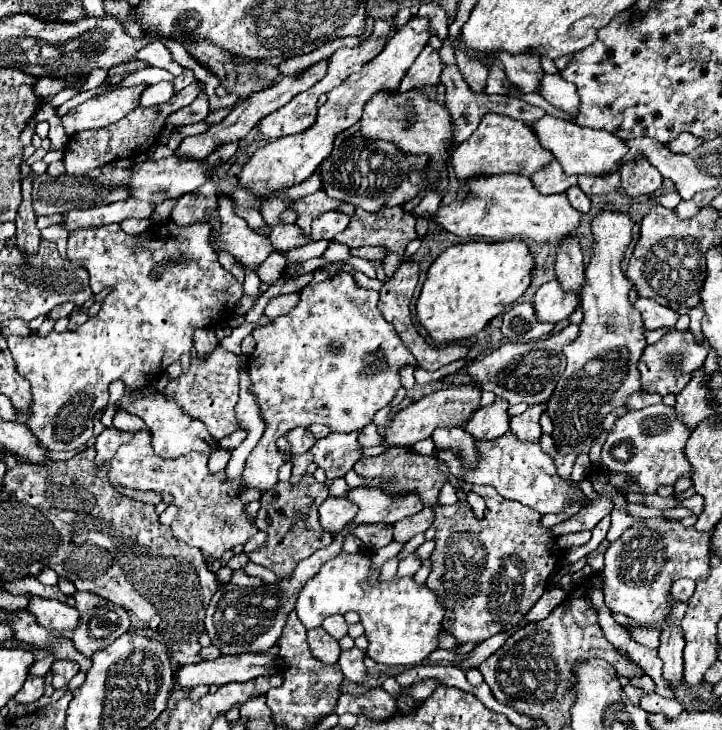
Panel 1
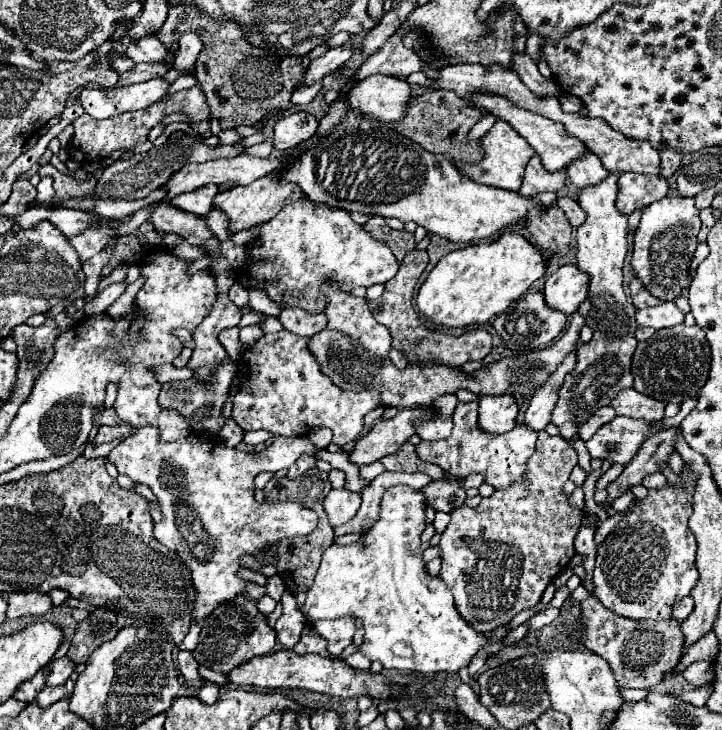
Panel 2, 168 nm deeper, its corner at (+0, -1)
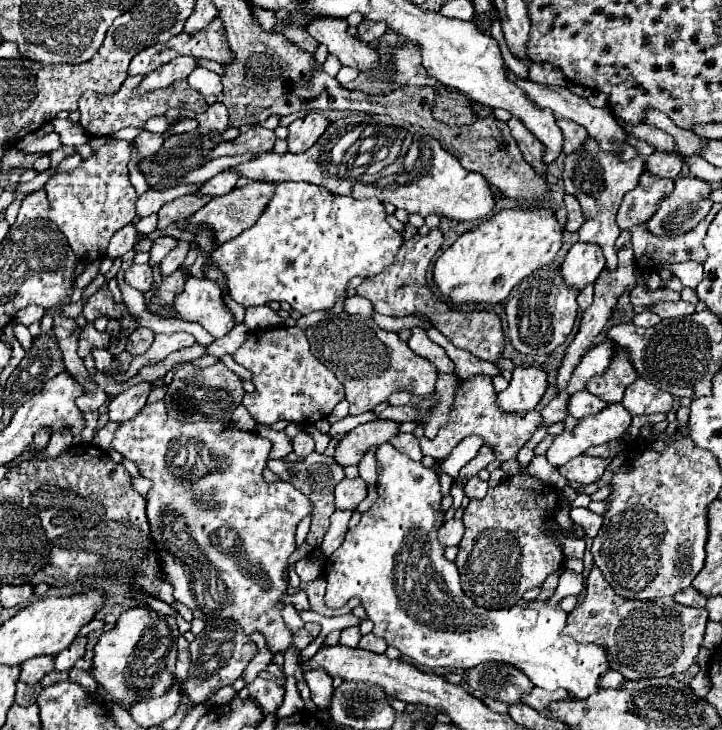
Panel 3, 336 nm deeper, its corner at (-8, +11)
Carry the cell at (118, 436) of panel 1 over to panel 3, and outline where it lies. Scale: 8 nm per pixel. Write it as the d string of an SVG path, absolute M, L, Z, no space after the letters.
M142 382L126 392L122 392L120 396L116 396L112 400L112 404L108 404L108 416L110 416L110 422L124 422L124 420L132 420L132 416L136 416L144 404L146 404L146 398L150 394L150 388L148 388L148 382Z

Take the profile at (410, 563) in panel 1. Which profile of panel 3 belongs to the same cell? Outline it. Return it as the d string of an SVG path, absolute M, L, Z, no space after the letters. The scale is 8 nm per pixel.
M448 520L440 526L440 544L444 546L458 546L460 538L464 534L462 520Z

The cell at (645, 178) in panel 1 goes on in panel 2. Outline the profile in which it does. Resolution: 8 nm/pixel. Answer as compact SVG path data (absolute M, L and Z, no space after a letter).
M624 172L620 176L620 192L616 198L616 208L620 214L630 216L634 210L646 208L656 200L668 196L668 182L660 176L640 176L634 172Z

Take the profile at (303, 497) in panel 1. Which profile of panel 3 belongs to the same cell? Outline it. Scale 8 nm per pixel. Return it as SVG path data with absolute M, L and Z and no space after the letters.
M312 452L310 456L306 456L304 460L300 462L286 462L286 460L268 460L268 468L284 482L294 482L296 488L300 488L314 504L314 510L312 510L312 526L310 526L310 532L308 532L308 546L312 550L320 548L322 540L324 540L324 534L330 526L330 516L334 514L336 506L334 506L334 488L340 480L344 480L344 470L340 464L336 464L334 458L326 456L326 454L318 454L318 452Z

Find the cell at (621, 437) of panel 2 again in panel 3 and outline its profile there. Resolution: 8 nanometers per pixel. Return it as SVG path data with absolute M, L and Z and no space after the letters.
M620 402L606 406L596 416L586 416L580 420L574 432L562 432L554 438L548 448L546 460L552 466L562 466L574 456L584 454L590 446L608 444L612 440L622 440L632 424L632 414L622 408Z

